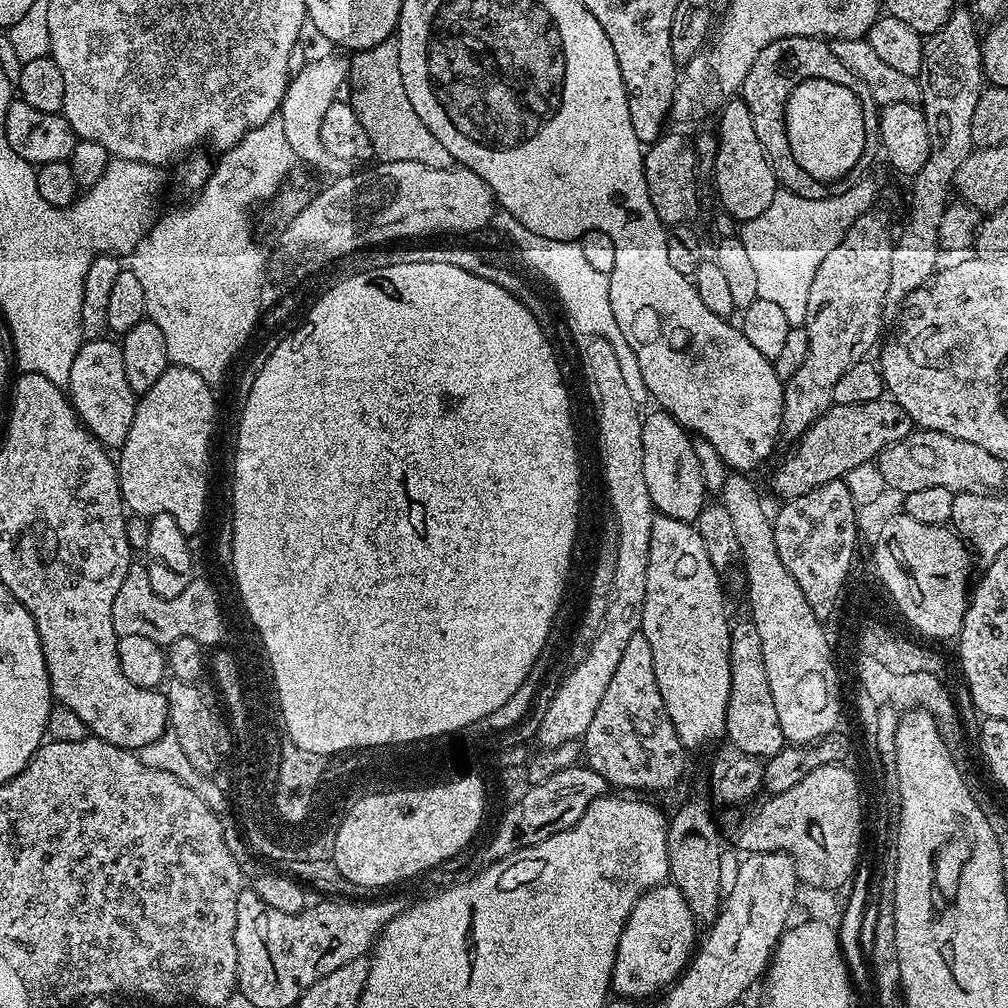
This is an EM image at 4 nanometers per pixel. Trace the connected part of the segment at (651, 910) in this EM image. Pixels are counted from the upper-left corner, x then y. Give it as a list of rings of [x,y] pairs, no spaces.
[[[665,882],[659,888],[650,889],[636,903],[634,910],[630,910],[630,918],[622,930],[622,938],[618,938],[611,991],[620,998],[637,998],[636,996],[655,997],[661,990],[667,989],[688,967],[694,955],[694,945],[698,940],[696,928],[698,929],[698,921],[675,884]]]

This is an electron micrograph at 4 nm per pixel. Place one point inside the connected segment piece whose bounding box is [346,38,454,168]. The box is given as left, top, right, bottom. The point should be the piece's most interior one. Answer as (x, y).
(397, 134)

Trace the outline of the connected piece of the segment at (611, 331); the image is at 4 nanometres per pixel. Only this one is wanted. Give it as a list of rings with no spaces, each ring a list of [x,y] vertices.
[[[522,225],[520,230],[522,230],[520,238],[514,238],[514,234],[509,234],[507,239],[520,251],[521,258],[556,291],[556,296],[560,299],[569,322],[572,323],[574,333],[583,335],[585,332],[590,334],[596,332],[602,340],[610,342],[610,346],[614,346],[614,354],[618,354],[618,363],[634,402],[641,406],[647,405],[646,402],[649,403],[650,397],[646,390],[646,382],[642,382],[642,370],[638,370],[638,358],[634,350],[630,350],[626,338],[622,338],[622,330],[618,330],[618,322],[614,322],[614,310],[610,310],[612,281],[609,273],[594,270],[594,266],[590,266],[580,242],[570,238],[564,240],[542,238],[542,234],[534,234],[534,230],[526,230],[526,226]]]

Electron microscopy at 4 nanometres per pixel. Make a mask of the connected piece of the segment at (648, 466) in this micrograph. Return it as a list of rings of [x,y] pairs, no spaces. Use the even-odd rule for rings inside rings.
[[[655,410],[643,417],[642,470],[646,470],[646,490],[650,490],[653,509],[661,516],[695,522],[704,509],[706,493],[702,466],[694,454],[693,437],[669,412]]]

